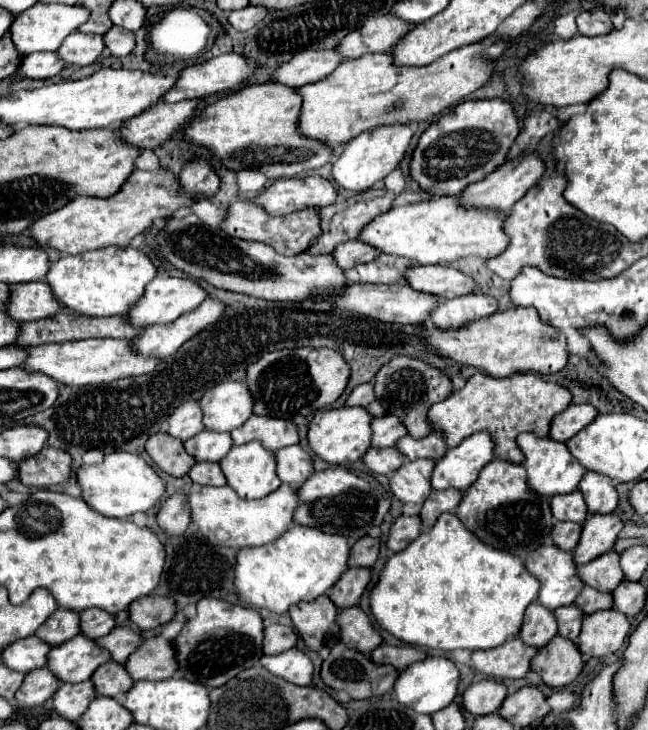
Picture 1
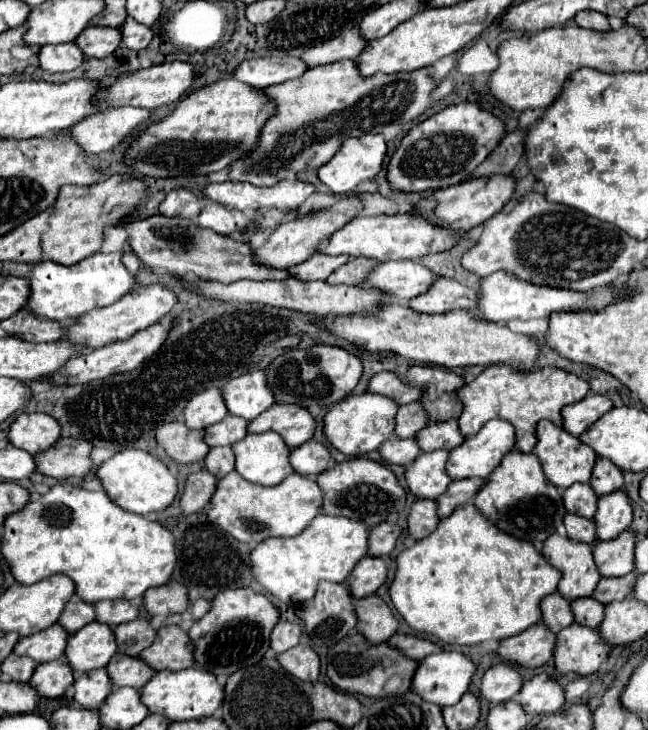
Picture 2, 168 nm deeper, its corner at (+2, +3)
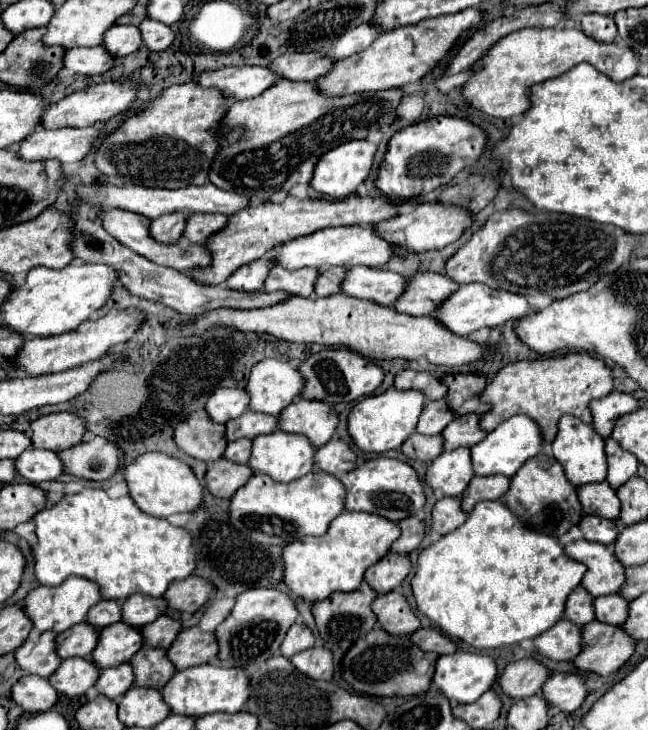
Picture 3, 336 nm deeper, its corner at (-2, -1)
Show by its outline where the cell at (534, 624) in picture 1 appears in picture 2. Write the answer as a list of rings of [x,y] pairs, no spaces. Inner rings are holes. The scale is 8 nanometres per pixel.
[[[556,592],[542,598],[540,610],[542,610],[542,624],[546,624],[554,634],[558,634],[560,630],[568,628],[574,622],[570,602],[560,598],[560,594]]]

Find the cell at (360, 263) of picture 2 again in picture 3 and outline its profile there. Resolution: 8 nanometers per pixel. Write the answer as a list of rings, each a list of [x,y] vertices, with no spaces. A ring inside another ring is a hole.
[[[340,266],[320,270],[316,278],[316,296],[332,296],[340,292],[340,282],[344,280],[346,270]]]

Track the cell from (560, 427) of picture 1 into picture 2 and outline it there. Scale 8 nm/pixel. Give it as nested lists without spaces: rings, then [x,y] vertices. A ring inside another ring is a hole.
[[[588,394],[580,402],[574,402],[572,406],[564,406],[562,410],[564,430],[570,432],[572,436],[580,436],[588,426],[592,426],[610,408],[612,408],[612,402],[606,396]]]

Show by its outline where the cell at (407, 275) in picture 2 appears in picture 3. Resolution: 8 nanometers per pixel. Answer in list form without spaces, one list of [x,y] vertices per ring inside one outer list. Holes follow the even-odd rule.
[[[354,266],[352,270],[348,270],[344,284],[340,286],[342,286],[342,294],[346,296],[370,300],[380,306],[392,306],[396,298],[404,292],[406,278],[388,270]]]

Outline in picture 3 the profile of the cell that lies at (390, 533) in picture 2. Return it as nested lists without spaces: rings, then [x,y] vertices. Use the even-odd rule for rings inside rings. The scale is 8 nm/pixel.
[[[410,516],[410,518],[400,520],[400,528],[402,528],[402,536],[392,544],[392,552],[408,554],[420,546],[424,538],[424,522]]]

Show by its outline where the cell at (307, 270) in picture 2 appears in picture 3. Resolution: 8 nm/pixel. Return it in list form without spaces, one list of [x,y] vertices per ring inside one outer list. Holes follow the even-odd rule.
[[[274,266],[264,282],[266,292],[284,290],[296,296],[312,296],[314,282],[318,278],[318,270],[284,270],[280,266]]]

